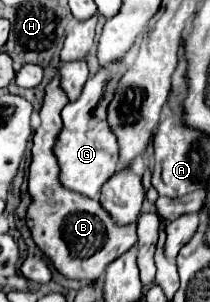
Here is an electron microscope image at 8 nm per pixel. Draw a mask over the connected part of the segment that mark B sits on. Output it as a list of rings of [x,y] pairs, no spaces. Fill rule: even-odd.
[[[59,69],[57,75],[45,87],[45,101],[39,111],[41,127],[33,135],[33,159],[29,165],[29,195],[31,205],[27,209],[27,227],[33,235],[35,245],[45,253],[45,257],[53,263],[53,267],[67,279],[77,281],[99,281],[105,273],[107,265],[121,257],[127,249],[137,243],[135,225],[119,227],[111,221],[111,217],[103,211],[99,201],[81,197],[75,191],[61,187],[59,183],[59,167],[57,159],[51,153],[55,139],[61,131],[61,109],[69,103],[63,89],[59,89]],[[91,249],[97,249],[91,253]]]

